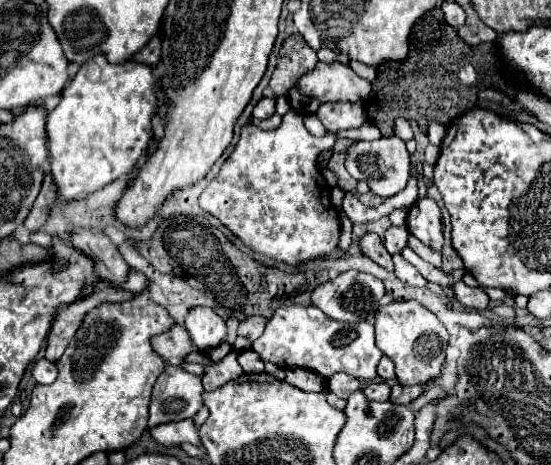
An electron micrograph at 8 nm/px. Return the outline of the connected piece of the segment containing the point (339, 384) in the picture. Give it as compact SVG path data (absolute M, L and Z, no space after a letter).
M339 372L339 374L335 374L333 378L327 380L327 388L329 388L333 394L337 394L339 398L345 400L353 390L359 390L359 382L357 382L357 378L351 378L349 374Z

